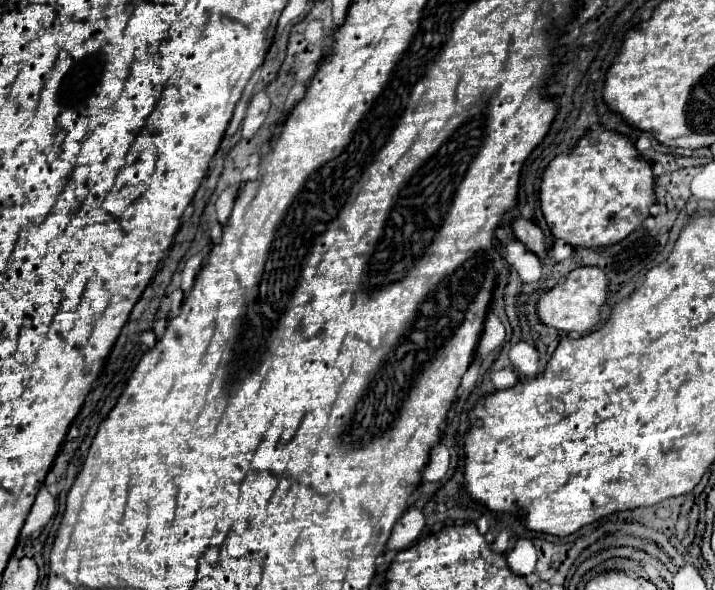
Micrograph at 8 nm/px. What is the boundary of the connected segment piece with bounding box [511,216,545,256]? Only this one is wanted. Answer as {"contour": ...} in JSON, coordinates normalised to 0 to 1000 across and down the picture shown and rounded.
{"contour":[[[723,366],[717,373],[717,397],[743,424],[748,427],[751,434],[762,434],[762,420],[759,420],[759,393],[751,380],[731,366]]]}

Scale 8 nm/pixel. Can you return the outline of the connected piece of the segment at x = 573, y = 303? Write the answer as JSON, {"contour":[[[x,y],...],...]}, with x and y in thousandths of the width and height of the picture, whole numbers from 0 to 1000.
{"contour":[[[829,451],[804,454],[776,488],[771,488],[768,495],[754,502],[751,536],[754,536],[757,549],[762,549],[762,553],[790,559],[790,563],[818,566],[835,549],[838,525],[841,525],[846,508],[849,508],[849,468],[846,468],[846,461],[841,454],[829,454]]]}

